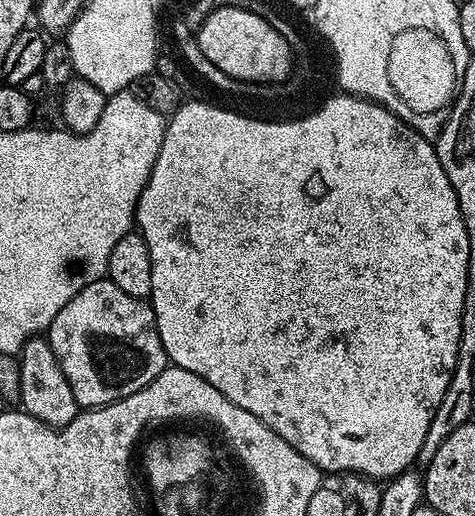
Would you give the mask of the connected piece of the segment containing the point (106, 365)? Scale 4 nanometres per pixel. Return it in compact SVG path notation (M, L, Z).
M107 279L90 283L90 287L82 287L82 291L78 291L78 295L74 295L74 299L70 299L70 303L66 303L66 307L62 307L62 311L58 311L58 315L54 315L54 323L50 323L46 336L50 347L54 351L54 355L58 359L58 363L62 367L62 375L66 375L66 383L70 383L70 391L74 391L74 399L84 409L99 409L102 405L121 401L138 391L142 391L142 387L149 385L170 364L166 351L162 347L162 339L158 335L156 316L151 304L147 300L135 297L134 295L126 295L126 291L122 291L119 287L114 287L114 283Z

